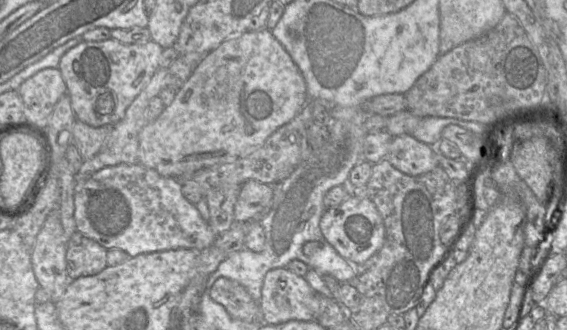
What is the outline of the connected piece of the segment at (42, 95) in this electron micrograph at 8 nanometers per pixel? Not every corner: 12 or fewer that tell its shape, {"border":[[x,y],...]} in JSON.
{"border":[[45,68],[18,88],[25,119],[47,126],[67,93],[58,68]]}

